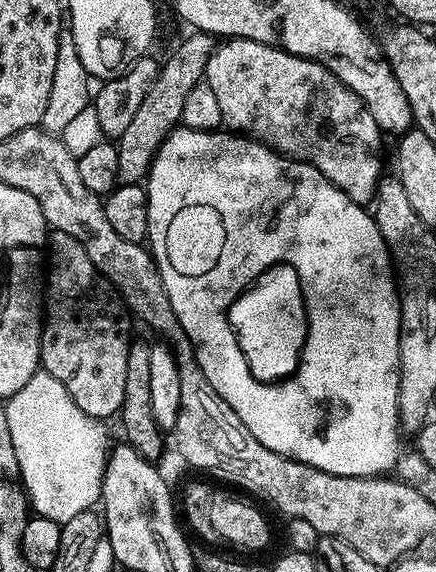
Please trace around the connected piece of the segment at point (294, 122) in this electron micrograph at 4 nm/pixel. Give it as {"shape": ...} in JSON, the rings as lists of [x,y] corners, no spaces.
{"shape":[[[227,38],[216,47],[207,63],[205,83],[211,87],[221,106],[223,124],[236,134],[246,134],[268,148],[274,148],[280,156],[302,160],[312,164],[333,186],[337,186],[353,202],[367,206],[375,199],[379,181],[385,175],[383,169],[384,133],[380,132],[373,114],[338,78],[316,60],[289,54],[280,48],[262,44],[256,40]]]}

